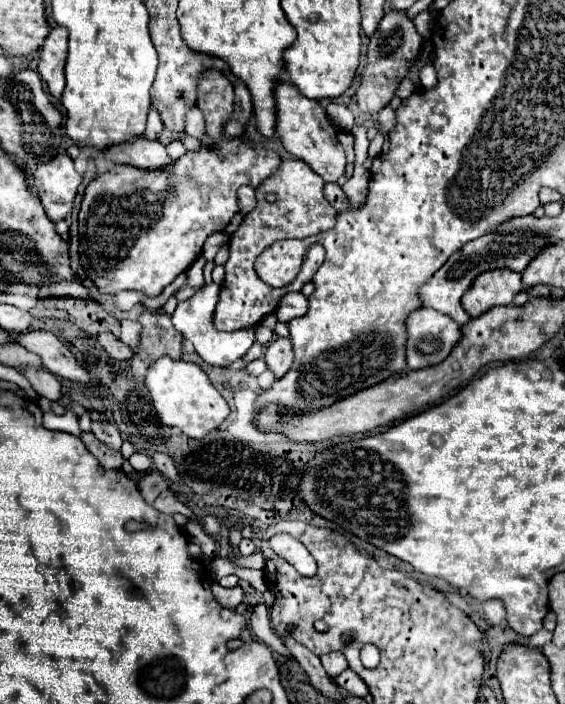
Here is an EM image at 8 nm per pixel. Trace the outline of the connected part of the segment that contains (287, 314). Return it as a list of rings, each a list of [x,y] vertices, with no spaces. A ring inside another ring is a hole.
[[[286,293],[276,309],[276,319],[280,323],[290,323],[296,317],[306,315],[308,299],[302,293]]]

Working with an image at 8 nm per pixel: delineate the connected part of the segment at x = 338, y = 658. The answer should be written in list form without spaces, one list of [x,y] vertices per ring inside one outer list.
[[[339,651],[323,655],[320,657],[320,660],[330,678],[339,675],[342,671],[348,668],[346,658]]]

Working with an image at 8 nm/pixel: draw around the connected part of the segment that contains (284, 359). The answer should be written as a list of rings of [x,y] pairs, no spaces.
[[[274,337],[264,353],[264,361],[268,369],[276,375],[276,379],[284,377],[294,361],[294,351],[292,351],[292,341],[284,337]]]

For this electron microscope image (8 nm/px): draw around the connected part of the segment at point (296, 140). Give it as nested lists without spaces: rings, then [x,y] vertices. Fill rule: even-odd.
[[[278,83],[276,87],[276,101],[278,101],[278,125],[276,135],[282,139],[284,149],[294,155],[300,161],[306,161],[306,165],[312,167],[314,173],[318,173],[324,181],[338,181],[344,175],[346,167],[346,155],[342,145],[336,137],[336,127],[326,115],[326,111],[320,107],[318,101],[312,101],[304,97],[298,87],[290,83]]]

